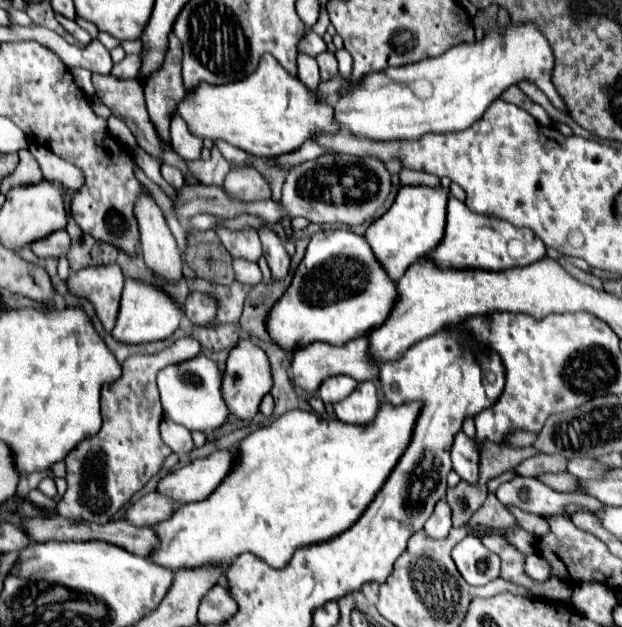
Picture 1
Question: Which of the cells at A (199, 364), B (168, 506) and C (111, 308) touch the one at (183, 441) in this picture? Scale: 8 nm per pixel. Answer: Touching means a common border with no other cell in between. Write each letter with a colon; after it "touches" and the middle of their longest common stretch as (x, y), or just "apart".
A: touches (178, 423)
B: apart
C: apart

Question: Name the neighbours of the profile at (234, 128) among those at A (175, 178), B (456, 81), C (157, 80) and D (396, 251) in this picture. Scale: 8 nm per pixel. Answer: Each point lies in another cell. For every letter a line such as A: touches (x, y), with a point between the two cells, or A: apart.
A: apart
B: touches (337, 120)
C: touches (179, 102)
D: apart

